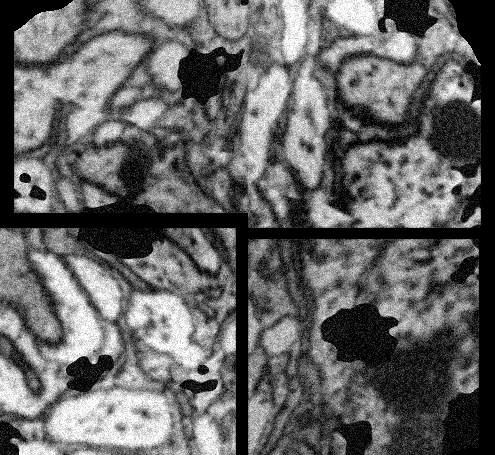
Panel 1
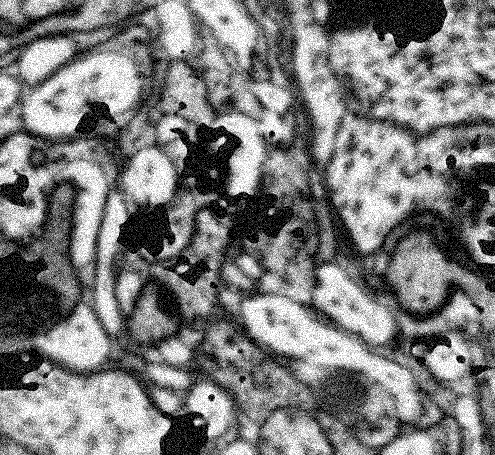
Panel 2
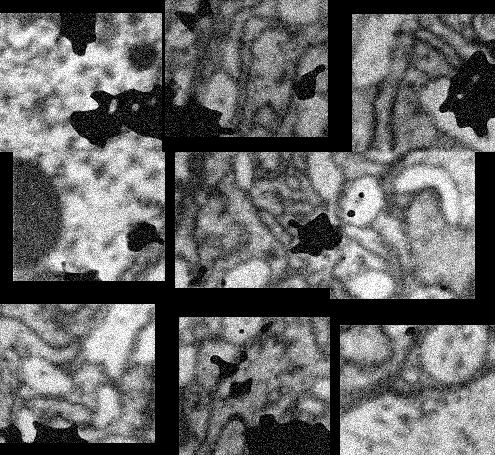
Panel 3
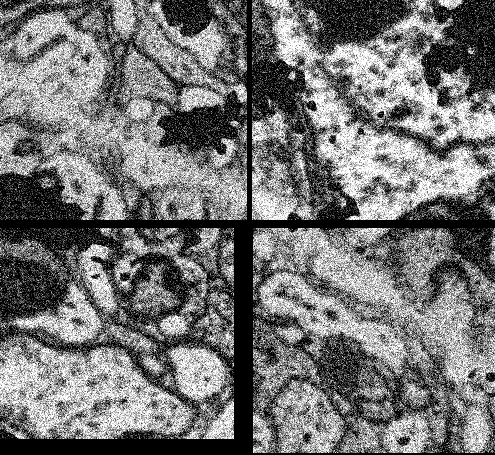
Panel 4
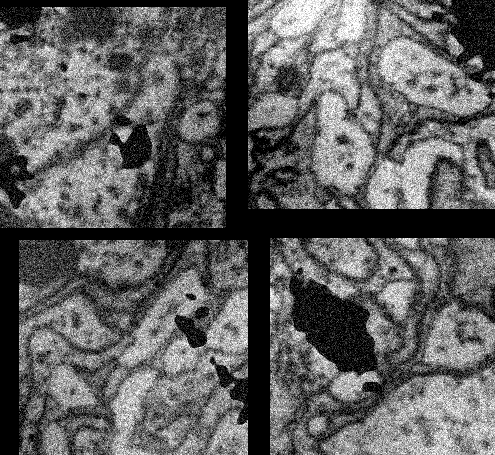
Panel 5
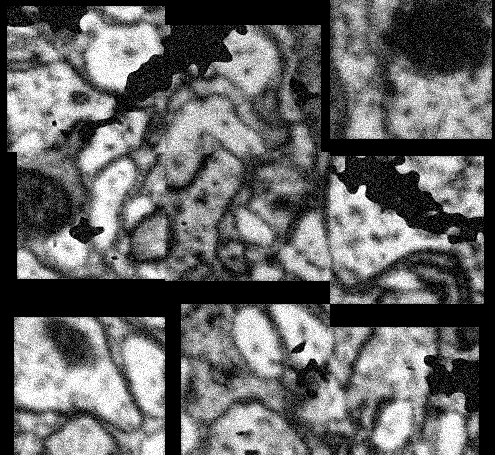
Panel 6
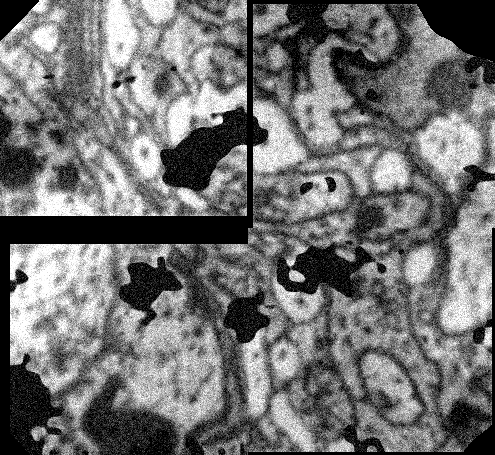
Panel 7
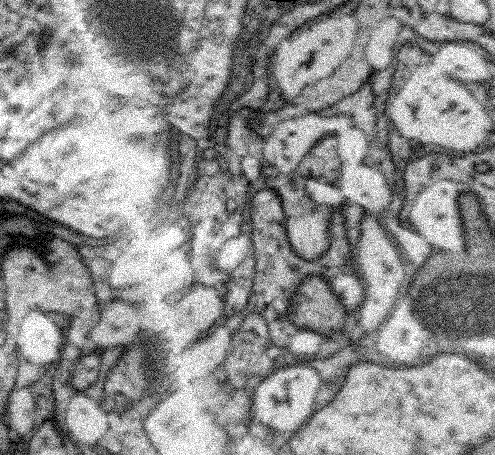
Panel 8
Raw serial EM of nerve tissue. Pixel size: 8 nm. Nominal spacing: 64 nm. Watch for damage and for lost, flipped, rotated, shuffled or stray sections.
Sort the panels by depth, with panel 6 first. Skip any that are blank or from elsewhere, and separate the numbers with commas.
6, 8, 4, 2, 1, 5, 7, 3

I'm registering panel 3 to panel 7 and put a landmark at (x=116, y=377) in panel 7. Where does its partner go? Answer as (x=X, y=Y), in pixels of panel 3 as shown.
(x=39, y=162)

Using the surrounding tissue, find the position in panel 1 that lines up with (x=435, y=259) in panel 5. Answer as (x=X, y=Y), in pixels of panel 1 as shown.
(x=50, y=253)

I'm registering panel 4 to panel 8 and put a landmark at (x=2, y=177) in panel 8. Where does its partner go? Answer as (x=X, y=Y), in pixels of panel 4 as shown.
(x=448, y=162)

